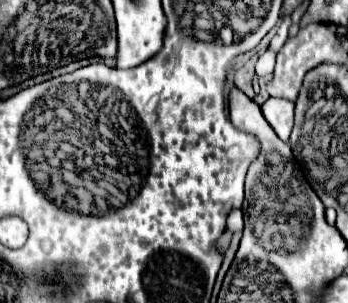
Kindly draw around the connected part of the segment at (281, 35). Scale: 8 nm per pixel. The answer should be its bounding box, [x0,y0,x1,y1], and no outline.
[270,16,292,53]

